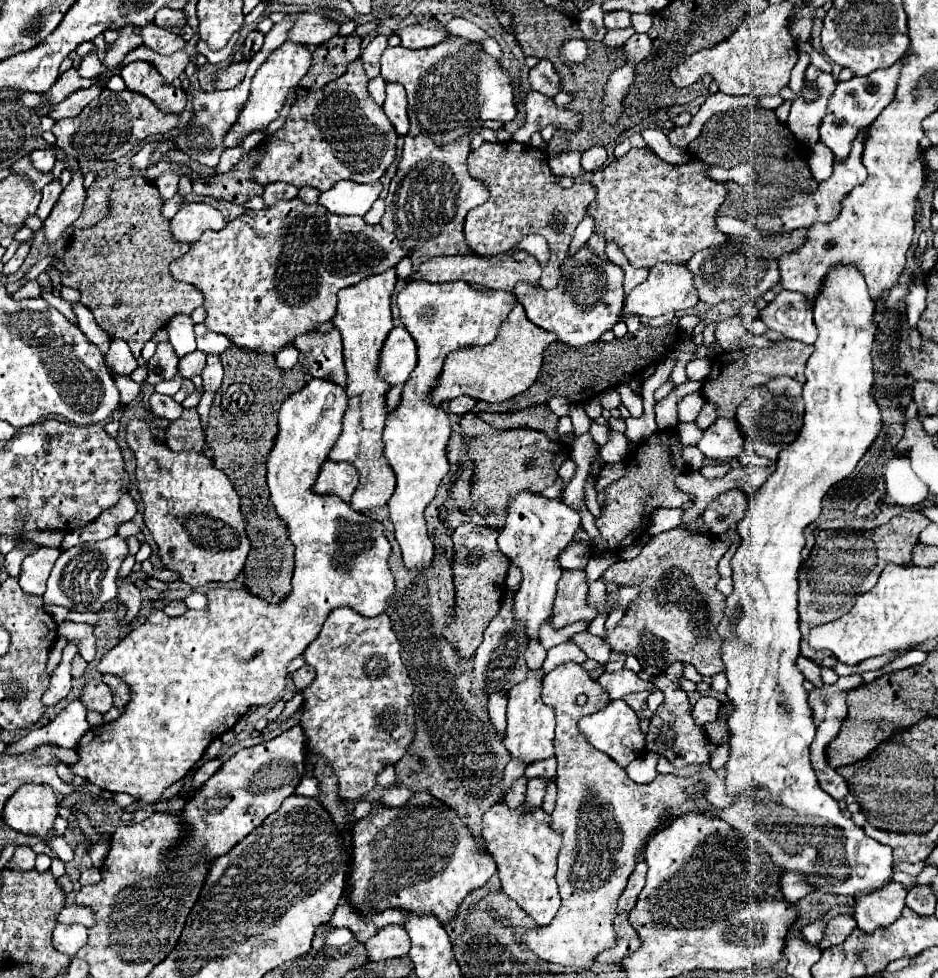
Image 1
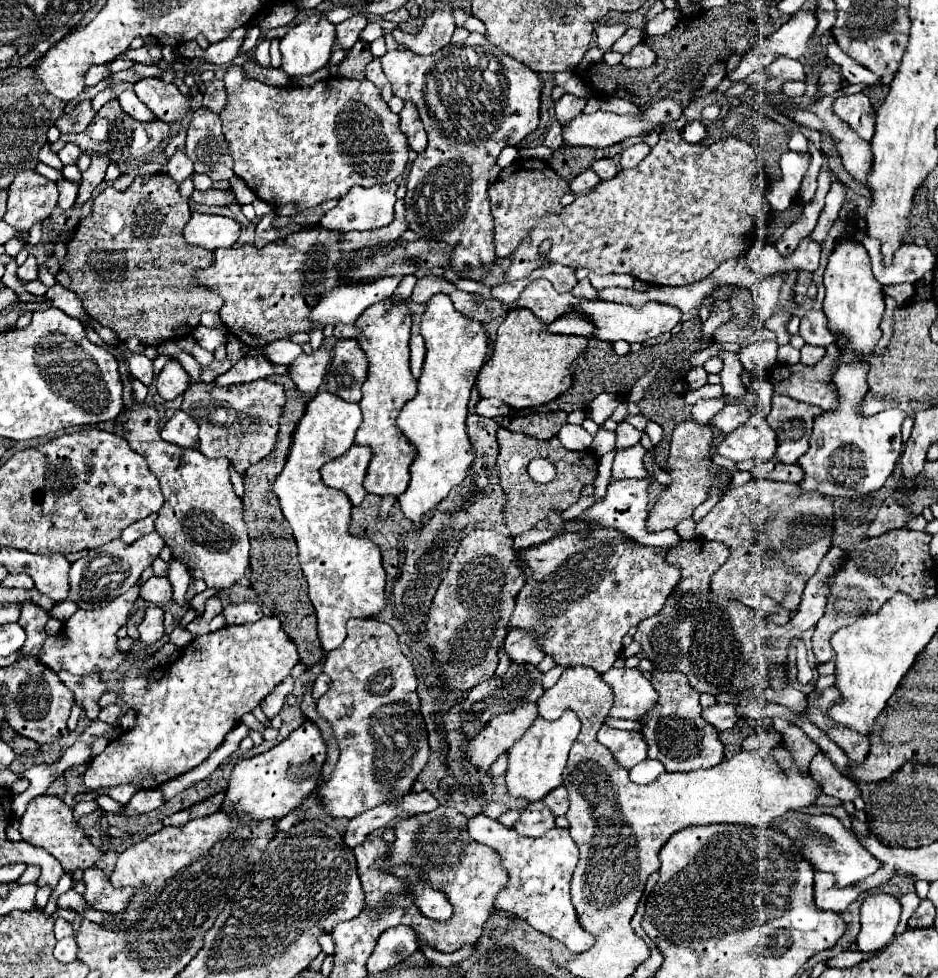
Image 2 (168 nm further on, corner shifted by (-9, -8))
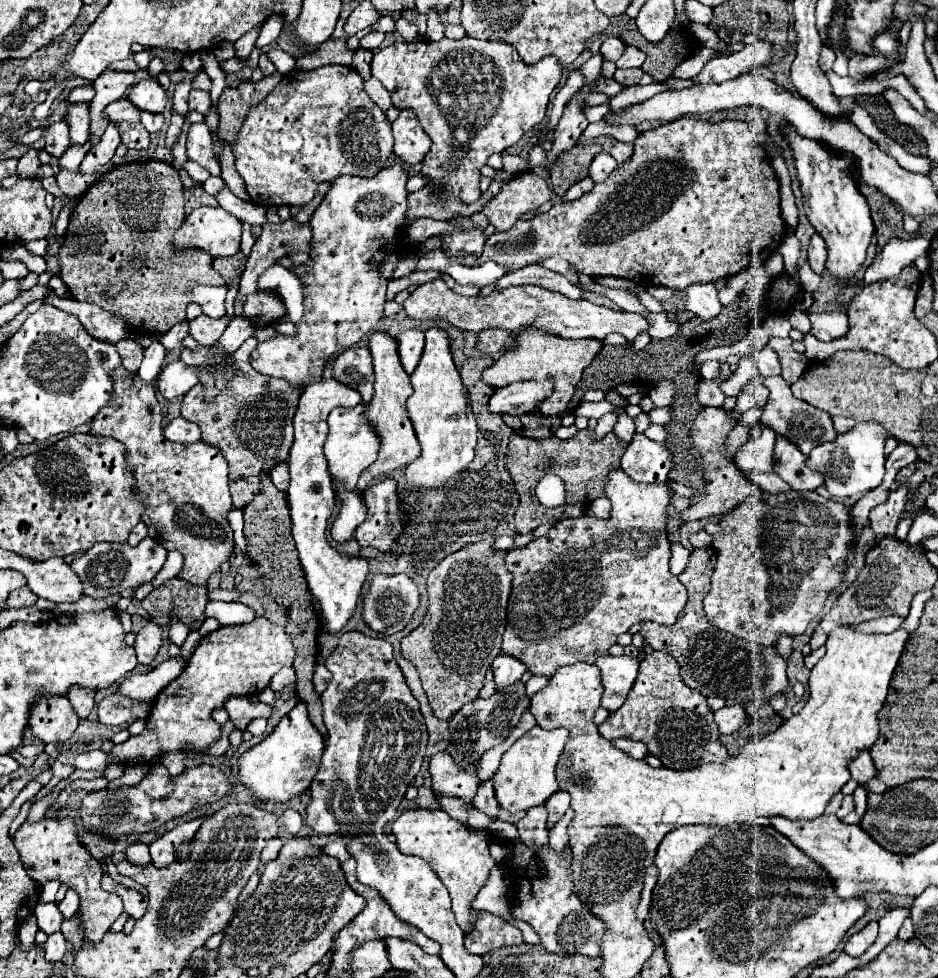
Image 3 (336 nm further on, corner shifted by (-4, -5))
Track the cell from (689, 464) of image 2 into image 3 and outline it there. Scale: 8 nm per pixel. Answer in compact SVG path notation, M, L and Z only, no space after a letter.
M706 407L696 421L690 427L690 435L694 441L694 447L700 451L700 463L704 465L704 475L706 475L706 497L698 497L684 513L682 513L682 521L696 521L696 519L708 519L708 517L718 517L724 513L730 513L730 509L738 507L746 497L750 495L760 495L762 489L756 487L756 483L752 479L748 479L734 463L732 457L724 455L724 441L726 435L734 429L736 419L730 417L724 409L720 407Z

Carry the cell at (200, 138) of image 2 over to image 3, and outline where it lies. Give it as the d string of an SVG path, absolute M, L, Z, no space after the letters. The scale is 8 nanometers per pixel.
M194 123L190 133L188 133L188 143L186 143L186 157L188 161L196 161L202 167L206 167L212 175L220 173L218 161L214 159L212 151L212 137L206 127L206 123Z

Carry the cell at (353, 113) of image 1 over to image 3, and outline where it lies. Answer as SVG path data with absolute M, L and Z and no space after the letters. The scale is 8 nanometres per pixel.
M326 65L326 67L314 69L314 71L294 69L294 71L286 73L282 77L282 81L276 85L276 89L260 105L250 109L250 113L248 113L248 117L246 117L242 129L240 129L238 137L236 137L234 155L236 155L236 169L238 169L238 173L242 175L242 179L246 183L246 191L248 191L252 203L258 203L258 205L264 205L264 207L270 207L270 205L274 205L274 207L280 207L280 205L302 207L302 205L312 201L312 197L316 193L316 187L322 181L334 181L336 177L346 175L346 173L350 173L350 175L364 175L364 177L376 175L382 167L388 165L388 157L392 155L392 145L394 145L394 139L392 139L390 123L388 123L386 115L380 109L376 109L376 105L372 105L370 97L364 93L364 81L356 73L356 69L346 67L346 65Z

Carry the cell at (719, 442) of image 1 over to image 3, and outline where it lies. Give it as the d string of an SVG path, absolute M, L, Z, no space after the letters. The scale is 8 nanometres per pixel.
M764 427L758 435L752 433L746 445L742 445L734 461L744 473L772 473L776 465L776 455L774 455L774 443L776 443L776 433L770 427Z

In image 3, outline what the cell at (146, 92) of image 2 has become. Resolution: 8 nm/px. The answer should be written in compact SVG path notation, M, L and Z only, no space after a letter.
M148 77L148 79L142 79L140 83L136 83L130 89L128 99L138 109L148 111L148 113L162 113L166 109L166 105L168 105L168 95L154 77Z

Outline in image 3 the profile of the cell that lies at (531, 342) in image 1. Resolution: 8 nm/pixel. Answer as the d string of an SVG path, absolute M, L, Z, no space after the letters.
M526 329L518 335L518 347L514 351L504 353L492 367L484 371L484 381L492 387L504 387L516 381L528 381L536 379L542 381L544 377L552 377L556 381L556 391L544 405L540 405L540 411L544 415L562 415L568 411L568 403L572 399L574 387L582 377L582 371L592 363L592 359L600 353L604 341L596 339L566 339L558 335L544 333L540 329Z

